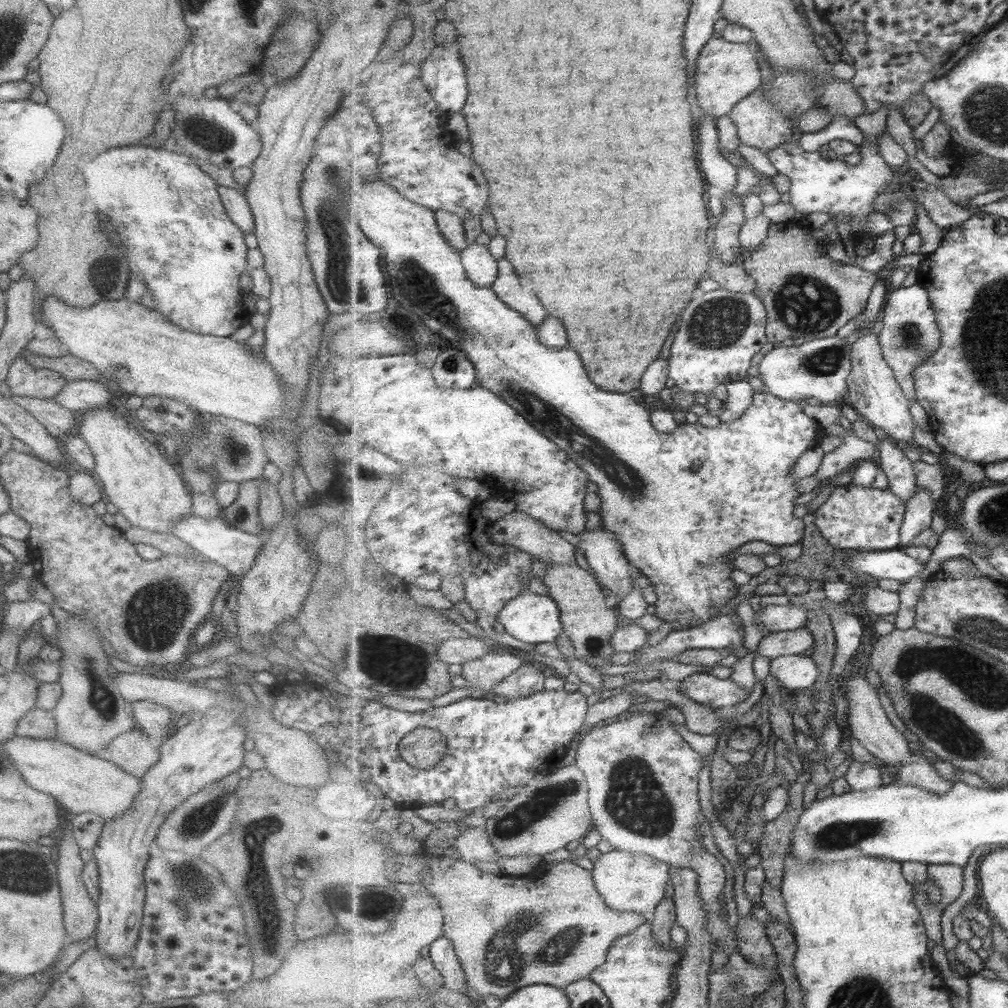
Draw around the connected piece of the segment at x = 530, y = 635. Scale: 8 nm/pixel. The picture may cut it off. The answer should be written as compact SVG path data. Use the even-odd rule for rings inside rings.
M525 590L519 596L509 601L500 612L499 622L512 640L525 642L527 646L546 642L557 642L564 634L560 606L549 595L539 595Z

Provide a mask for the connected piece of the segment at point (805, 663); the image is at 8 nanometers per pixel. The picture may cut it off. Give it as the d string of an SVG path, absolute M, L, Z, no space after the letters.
M791 655L773 659L769 674L775 675L790 694L800 690L811 690L818 682L819 668L811 657Z

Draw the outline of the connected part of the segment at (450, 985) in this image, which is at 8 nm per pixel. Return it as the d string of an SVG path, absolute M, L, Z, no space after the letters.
M443 936L430 946L429 956L444 978L445 987L455 992L467 992L467 975L461 967L459 955L452 940Z

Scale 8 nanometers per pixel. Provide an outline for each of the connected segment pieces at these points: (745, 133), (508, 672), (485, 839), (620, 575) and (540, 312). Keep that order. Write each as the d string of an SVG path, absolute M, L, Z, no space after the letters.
M762 89L743 98L730 117L737 125L741 143L759 149L766 156L798 135L793 122L775 104L765 100Z
M487 654L484 658L465 663L462 676L468 685L489 695L493 688L517 672L522 665L523 660L513 654Z
M485 826L468 827L465 832L456 837L452 848L454 848L461 860L469 863L500 863L502 859L501 856L497 855L497 849L491 843Z
M602 525L595 531L583 531L577 544L591 568L597 573L598 582L604 592L617 599L617 605L633 589L630 576L632 570L629 559L621 547L621 541L613 531L607 531Z
M505 256L498 260L499 270L498 278L495 280L492 289L496 291L497 296L507 304L513 307L513 310L520 311L537 327L543 324L547 318L547 310L539 304L535 294L531 290L525 290L519 282L516 267Z

